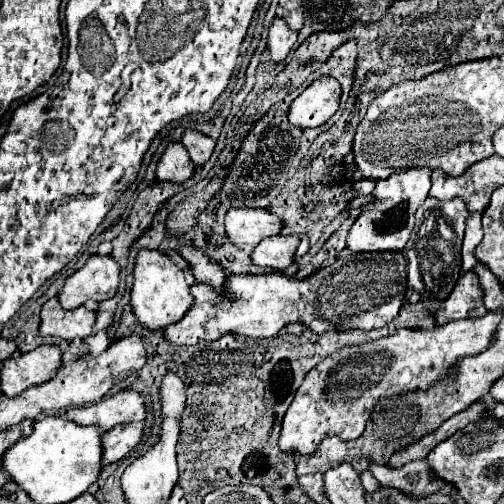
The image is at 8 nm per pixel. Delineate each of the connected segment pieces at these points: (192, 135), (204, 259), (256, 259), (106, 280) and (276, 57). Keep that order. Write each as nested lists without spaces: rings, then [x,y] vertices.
[[[188,130],[184,134],[182,144],[188,150],[188,154],[190,154],[192,162],[196,164],[196,168],[204,166],[210,160],[210,156],[214,152],[214,146],[216,146],[216,142],[212,138],[208,138],[208,136],[200,134],[200,132],[192,132],[192,130]]]
[[[184,244],[180,252],[182,252],[184,260],[190,264],[192,274],[194,274],[200,282],[208,282],[208,284],[212,284],[216,290],[224,288],[224,274],[226,274],[226,272],[222,270],[220,264],[212,262],[212,260],[206,256],[204,250],[192,248],[192,246],[186,246],[186,244]]]
[[[296,234],[272,236],[256,246],[256,250],[252,252],[252,262],[256,266],[270,268],[272,272],[286,272],[288,266],[294,262],[294,252],[298,244],[300,238]]]
[[[90,256],[84,268],[66,278],[58,296],[62,308],[74,310],[88,300],[108,300],[120,284],[120,264],[110,256]]]
[[[274,18],[268,34],[268,50],[276,64],[282,64],[288,58],[294,42],[296,42],[296,32],[292,32],[284,20]]]

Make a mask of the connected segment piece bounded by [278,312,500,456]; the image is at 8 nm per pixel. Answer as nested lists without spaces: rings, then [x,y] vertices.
[[[488,312],[482,318],[454,320],[432,330],[398,330],[392,336],[346,346],[318,362],[298,388],[286,416],[278,446],[284,454],[312,454],[328,436],[356,440],[364,432],[364,424],[380,398],[400,392],[430,388],[438,380],[448,380],[452,368],[462,356],[484,352],[494,336],[500,316]]]

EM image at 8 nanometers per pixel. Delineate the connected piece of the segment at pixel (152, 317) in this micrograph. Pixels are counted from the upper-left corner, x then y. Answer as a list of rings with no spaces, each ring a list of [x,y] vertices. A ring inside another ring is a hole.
[[[142,250],[134,268],[134,288],[132,288],[132,310],[136,318],[152,332],[164,330],[168,324],[174,324],[184,318],[190,310],[194,298],[190,294],[190,286],[186,284],[184,272],[162,252]]]

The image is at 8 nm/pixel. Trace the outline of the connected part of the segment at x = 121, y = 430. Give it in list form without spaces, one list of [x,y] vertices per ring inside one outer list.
[[[144,422],[116,424],[104,434],[104,464],[122,460],[134,446],[140,444],[144,434]]]

